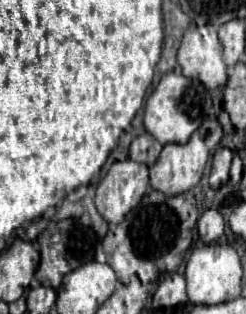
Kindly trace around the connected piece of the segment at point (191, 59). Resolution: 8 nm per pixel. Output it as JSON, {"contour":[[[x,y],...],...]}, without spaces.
{"contour":[[[193,21],[178,47],[178,63],[182,73],[202,81],[206,89],[216,89],[226,83],[226,65],[222,57],[224,47],[216,37],[218,28],[212,23],[198,26]]]}

